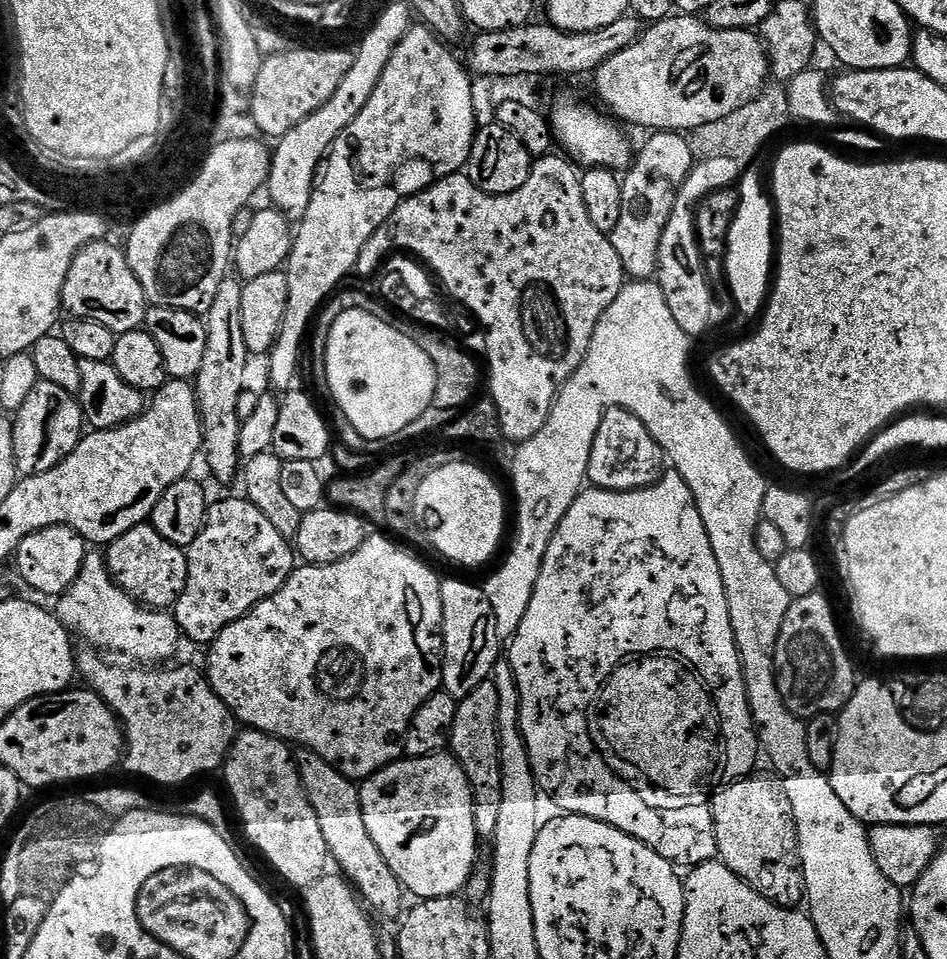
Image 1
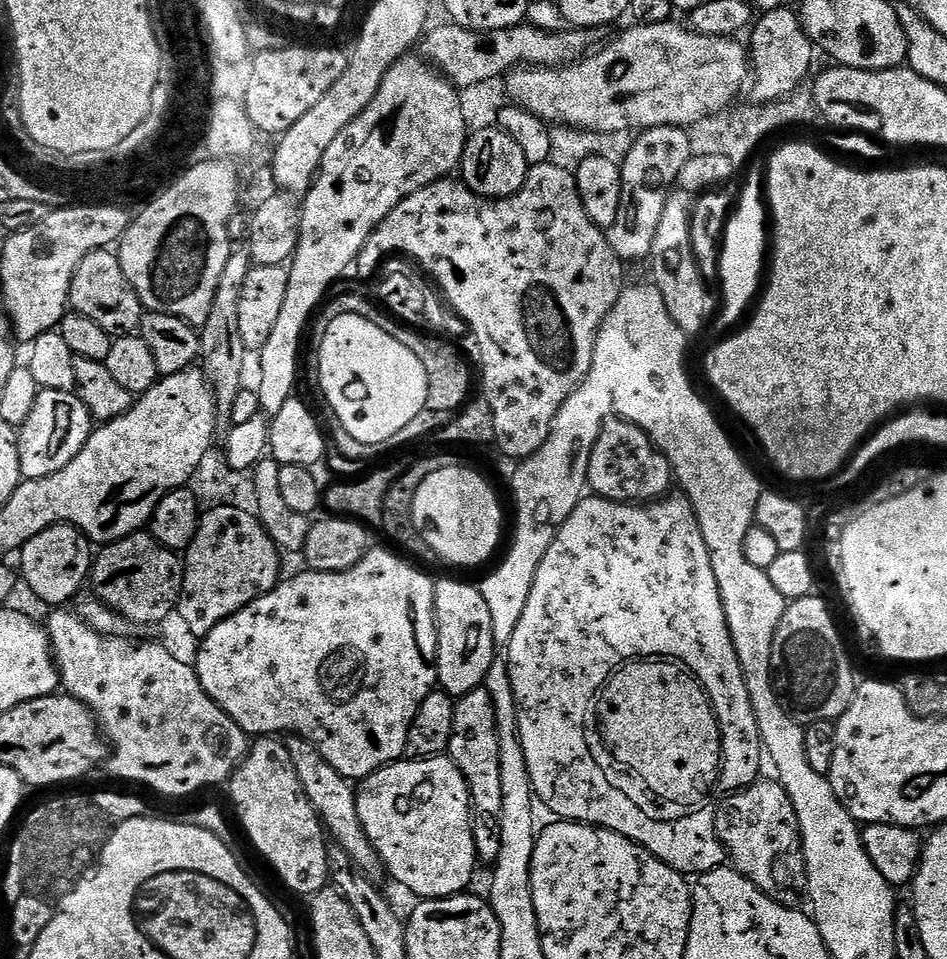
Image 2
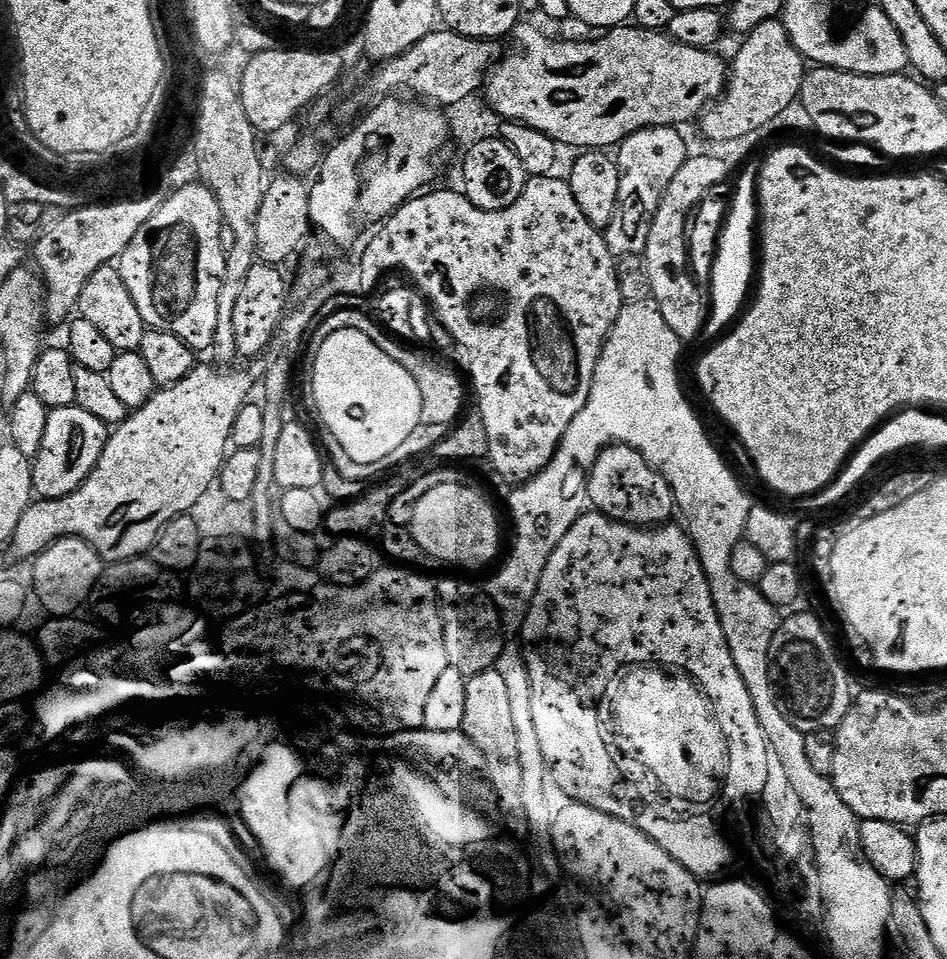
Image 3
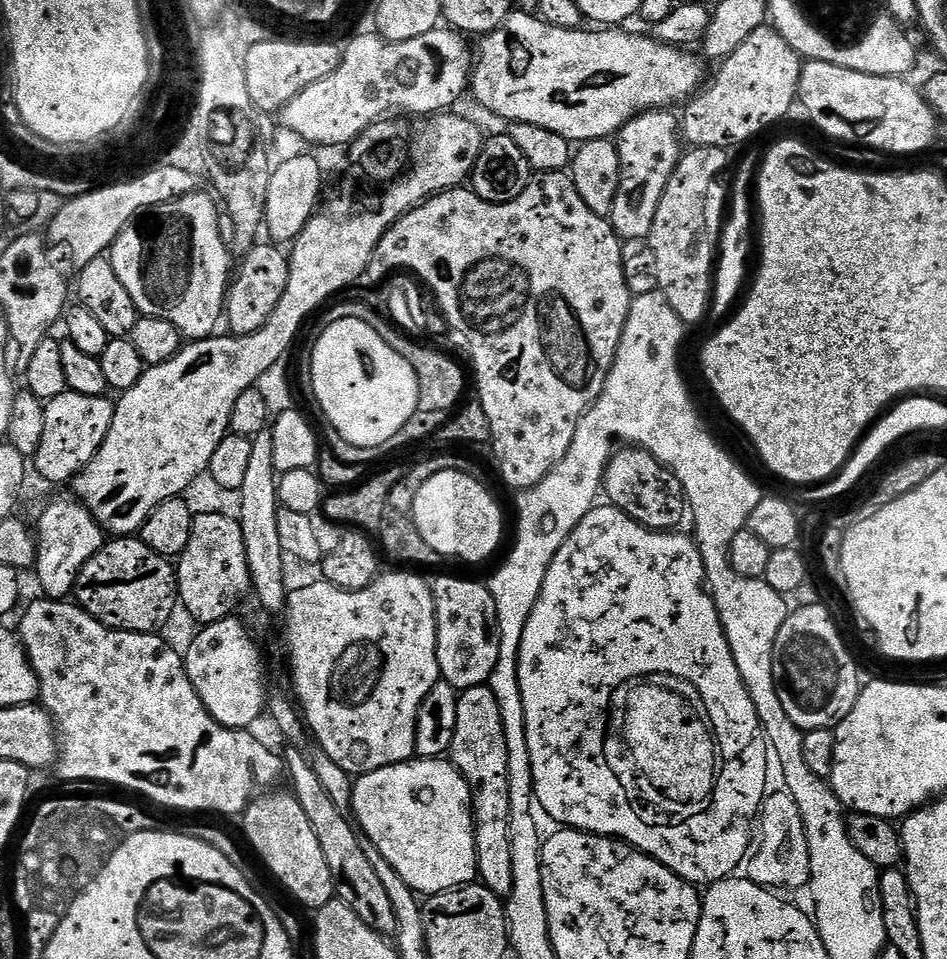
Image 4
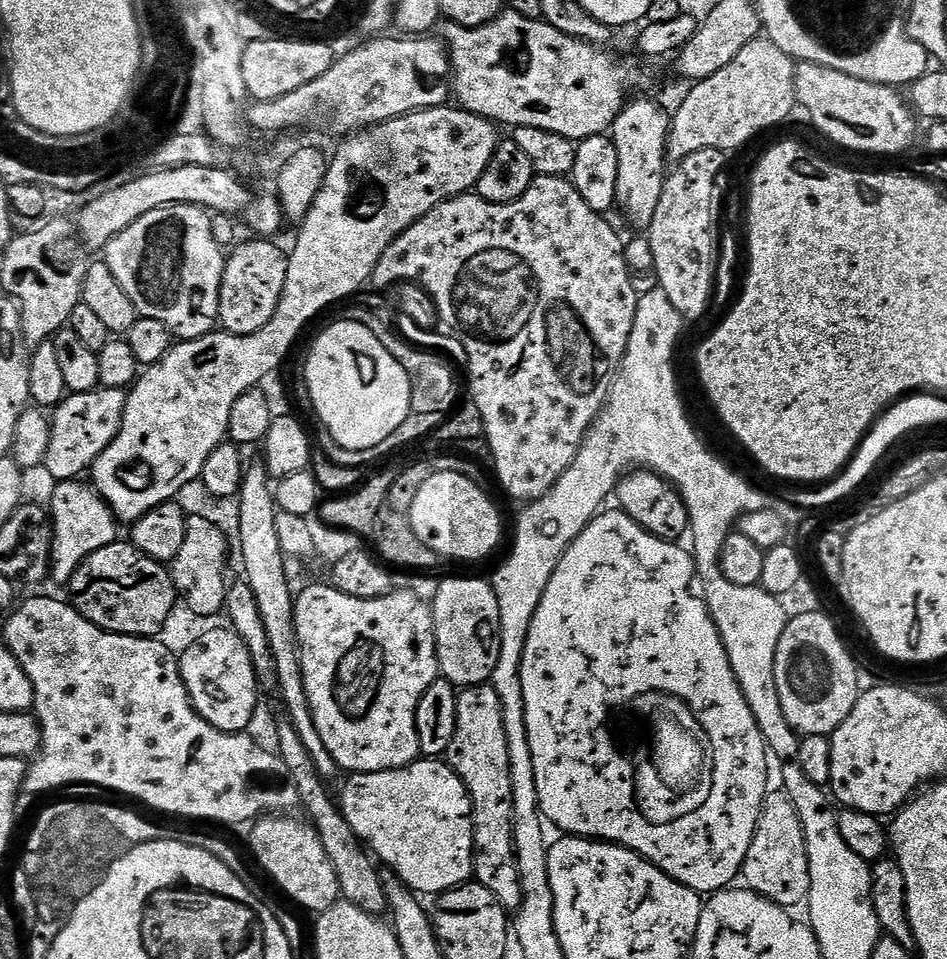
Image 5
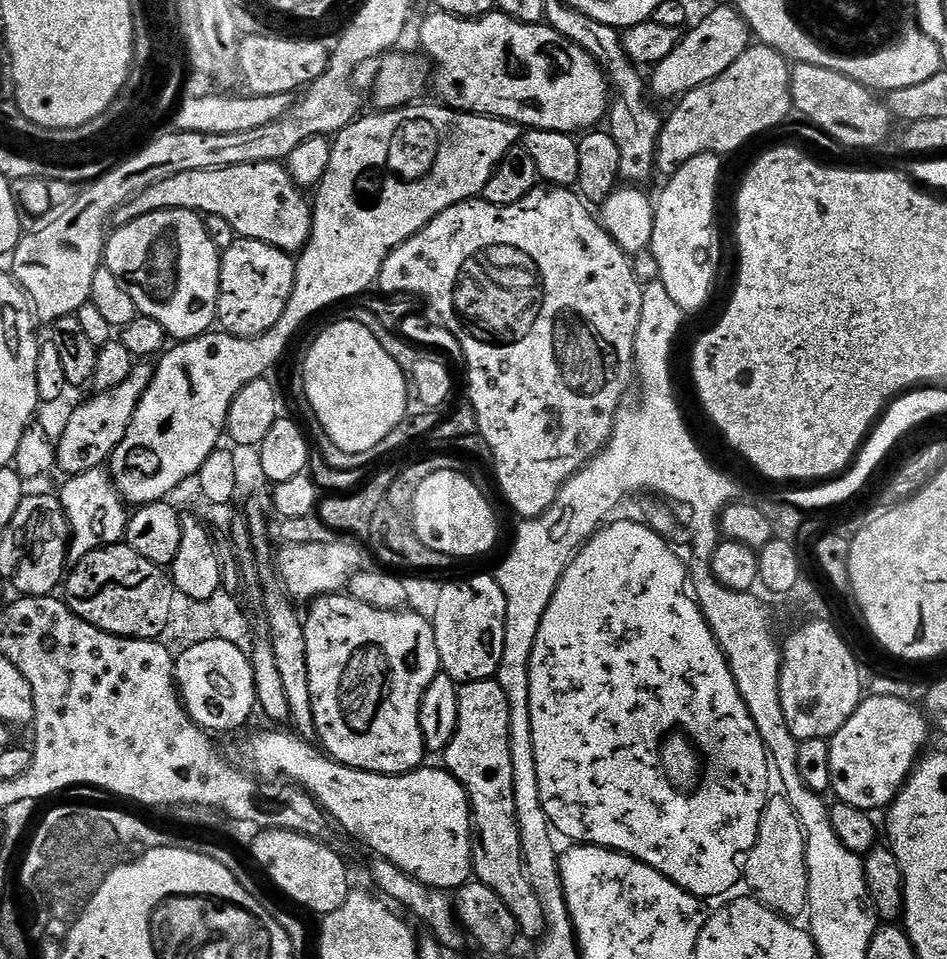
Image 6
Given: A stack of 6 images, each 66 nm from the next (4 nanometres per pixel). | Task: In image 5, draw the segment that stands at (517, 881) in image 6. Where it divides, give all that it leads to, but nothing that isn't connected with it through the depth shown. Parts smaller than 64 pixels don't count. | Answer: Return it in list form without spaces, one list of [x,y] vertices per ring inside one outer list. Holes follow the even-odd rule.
[[[491,683],[475,684],[472,688],[463,689],[457,695],[458,702],[458,722],[454,726],[454,738],[450,742],[446,753],[446,763],[453,768],[458,774],[458,778],[462,778],[462,782],[466,786],[466,790],[472,799],[472,866],[474,869],[475,883],[486,886],[486,890],[490,890],[490,894],[494,894],[494,898],[498,898],[498,902],[505,910],[519,909],[520,903],[524,895],[522,894],[522,882],[520,881],[520,871],[518,870],[518,862],[516,861],[516,834],[512,823],[512,815],[514,814],[514,786],[512,785],[512,775],[510,774],[510,750],[506,742],[506,726],[504,725],[504,707],[501,700],[498,699],[498,690],[494,690]]]

